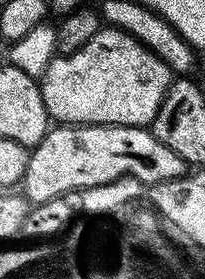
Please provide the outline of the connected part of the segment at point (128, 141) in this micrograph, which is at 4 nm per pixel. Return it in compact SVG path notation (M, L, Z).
M69 124L66 126L52 127L41 143L30 149L31 157L29 166L25 170L21 181L22 195L32 205L43 204L58 196L64 196L66 192L81 190L89 186L101 186L122 176L137 178L145 186L163 184L166 180L178 180L188 171L189 165L173 152L165 142L161 142L155 133L146 127L134 128L128 124Z

